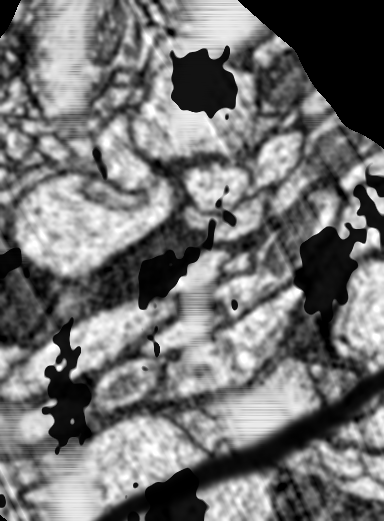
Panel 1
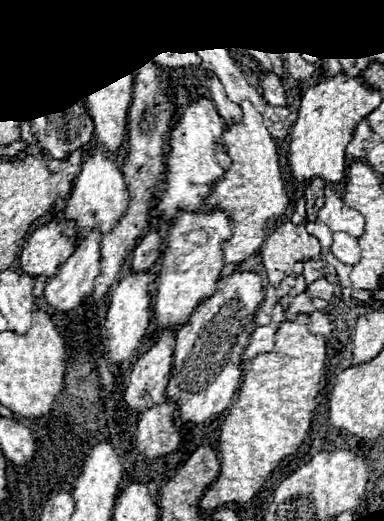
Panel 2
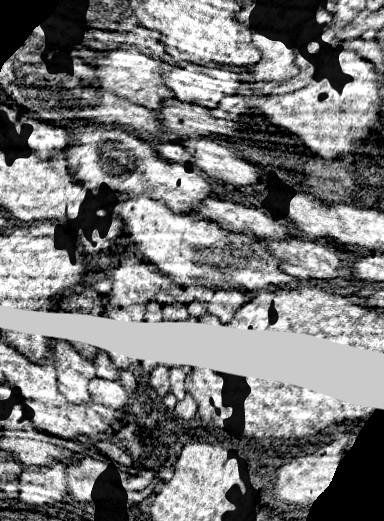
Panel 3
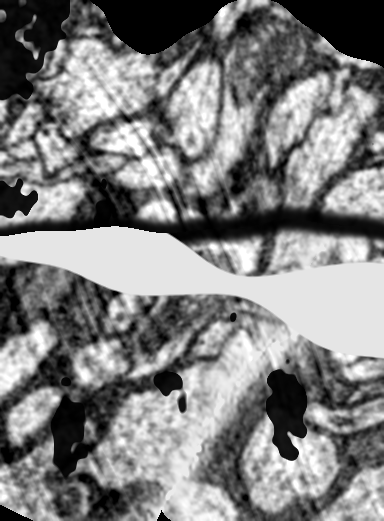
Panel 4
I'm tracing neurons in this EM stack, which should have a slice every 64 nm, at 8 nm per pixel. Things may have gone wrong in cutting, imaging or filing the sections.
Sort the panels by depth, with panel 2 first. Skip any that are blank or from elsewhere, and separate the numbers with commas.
2, 4, 3, 1

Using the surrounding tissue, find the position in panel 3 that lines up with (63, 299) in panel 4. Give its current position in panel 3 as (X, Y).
(320, 203)

